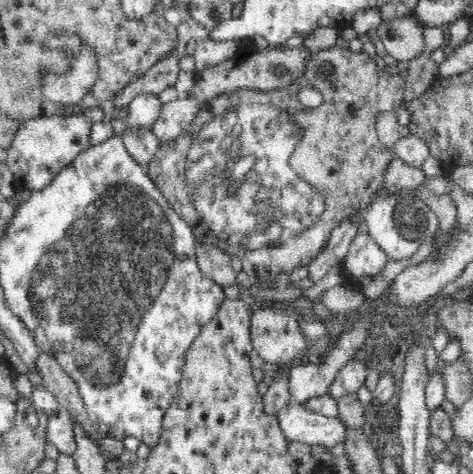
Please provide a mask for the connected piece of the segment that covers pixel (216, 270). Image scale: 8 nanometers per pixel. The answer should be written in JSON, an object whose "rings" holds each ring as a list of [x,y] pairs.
{"rings":[[[204,244],[195,249],[196,262],[204,276],[221,286],[236,284],[236,272],[230,263],[230,253],[218,245]]]}

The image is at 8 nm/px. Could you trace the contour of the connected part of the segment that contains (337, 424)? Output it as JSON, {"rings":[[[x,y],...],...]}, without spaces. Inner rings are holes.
{"rings":[[[290,402],[278,413],[280,428],[290,441],[303,444],[322,444],[329,450],[343,444],[347,439],[347,424],[342,416],[326,417],[316,411],[310,411],[297,402]]]}

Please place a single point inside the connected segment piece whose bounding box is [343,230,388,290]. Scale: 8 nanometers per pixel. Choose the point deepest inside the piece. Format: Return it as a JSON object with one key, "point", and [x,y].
{"point":[365,258]}

